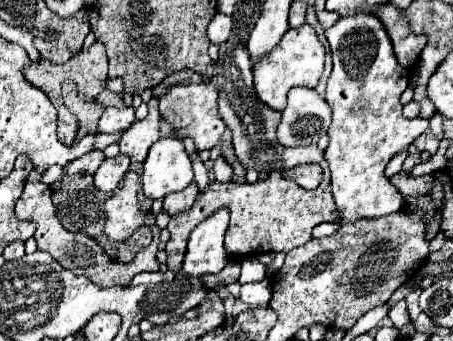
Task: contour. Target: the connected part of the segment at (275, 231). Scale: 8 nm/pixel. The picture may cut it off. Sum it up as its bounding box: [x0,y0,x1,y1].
[166,144,336,272]

